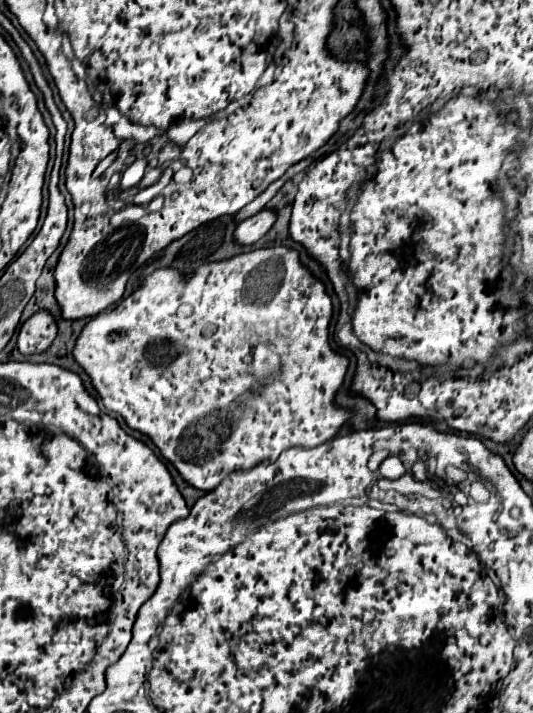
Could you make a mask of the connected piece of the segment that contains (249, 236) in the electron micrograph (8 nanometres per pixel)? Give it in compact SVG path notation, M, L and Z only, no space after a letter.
M262 209L260 213L244 219L238 227L236 227L236 241L240 241L242 245L252 245L256 243L260 237L264 237L272 225L276 223L276 211L274 209Z

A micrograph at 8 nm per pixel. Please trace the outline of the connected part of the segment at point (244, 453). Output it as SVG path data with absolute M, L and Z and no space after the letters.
M284 245L262 247L262 249L234 255L232 259L224 259L220 263L204 263L192 275L180 275L180 271L172 267L156 269L154 273L144 277L140 287L134 289L134 293L130 293L126 299L122 299L112 311L100 313L84 325L84 329L76 339L72 355L74 361L90 375L92 385L98 391L104 407L122 415L130 429L138 429L140 433L148 435L150 441L160 449L162 457L176 467L180 477L190 487L210 493L218 487L218 483L228 473L236 469L250 469L264 459L276 461L278 455L290 447L318 447L322 443L332 441L338 435L338 431L352 419L354 411L346 407L338 407L334 401L336 391L344 383L350 361L348 357L336 353L330 347L328 341L330 321L332 321L332 301L326 293L326 287L302 265L298 251Z

